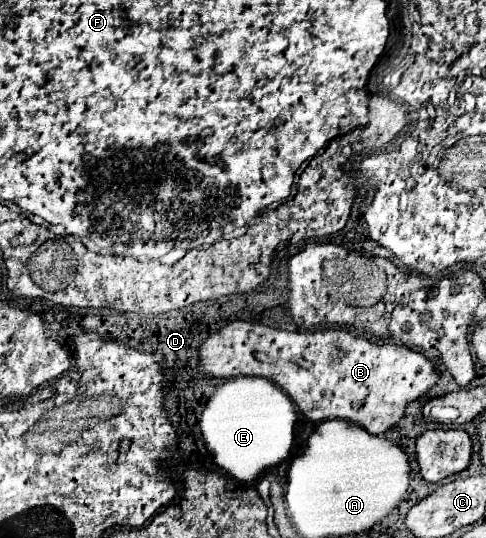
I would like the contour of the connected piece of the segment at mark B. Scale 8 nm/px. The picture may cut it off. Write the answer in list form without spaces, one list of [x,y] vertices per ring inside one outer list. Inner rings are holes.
[[[237,320],[211,334],[201,344],[199,354],[199,370],[205,374],[215,378],[267,378],[295,402],[307,420],[345,418],[373,434],[393,428],[405,416],[405,408],[425,398],[439,380],[435,366],[423,354],[405,346],[377,346],[345,330],[287,332]]]

